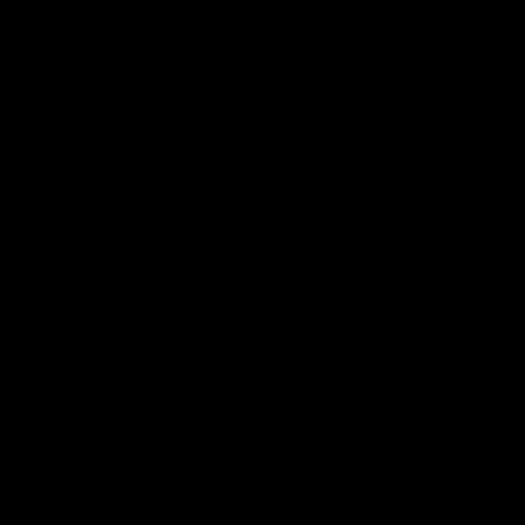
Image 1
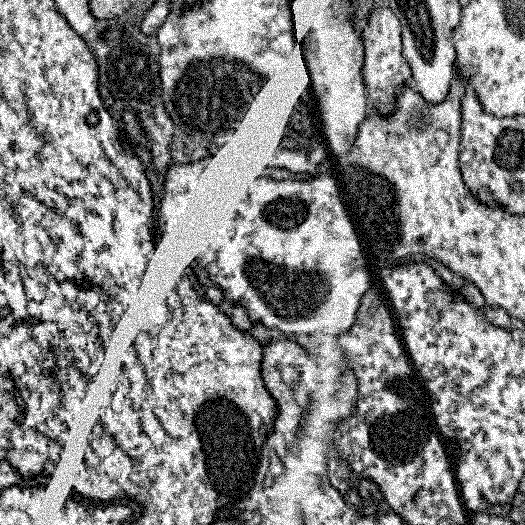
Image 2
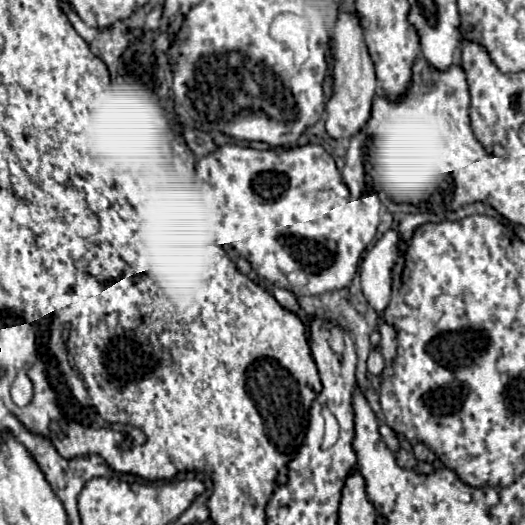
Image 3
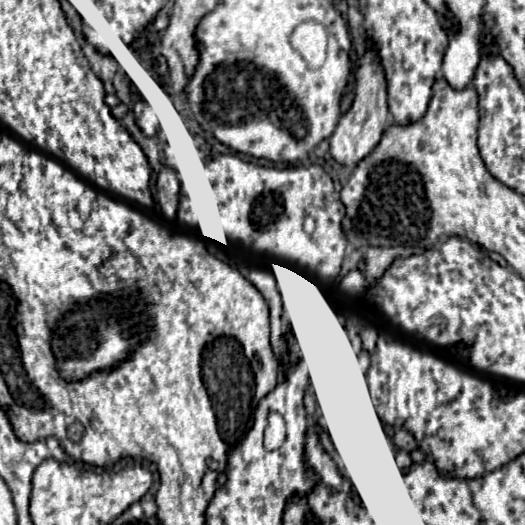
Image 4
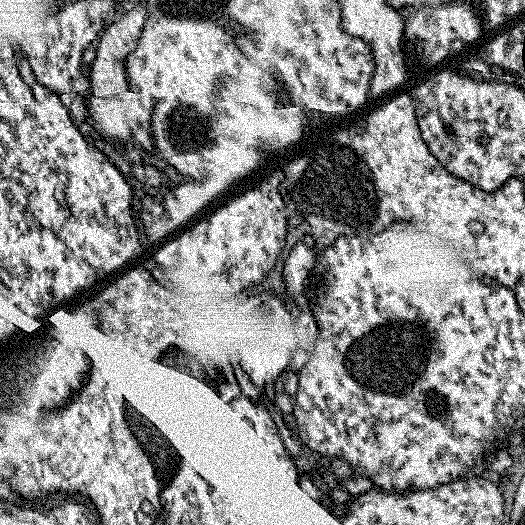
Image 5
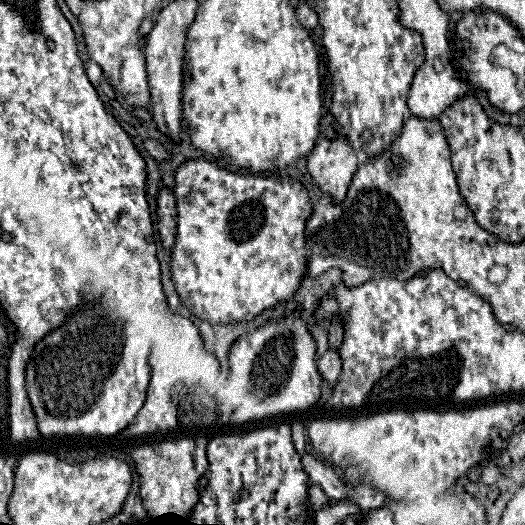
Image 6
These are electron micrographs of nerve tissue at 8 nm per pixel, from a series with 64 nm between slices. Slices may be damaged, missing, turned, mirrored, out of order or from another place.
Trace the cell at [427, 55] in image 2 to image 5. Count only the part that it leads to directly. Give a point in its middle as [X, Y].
[364, 15]

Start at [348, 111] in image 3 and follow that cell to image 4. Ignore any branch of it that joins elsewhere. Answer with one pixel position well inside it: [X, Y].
[359, 132]

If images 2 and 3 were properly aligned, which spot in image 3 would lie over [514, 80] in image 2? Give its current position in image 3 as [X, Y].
[515, 34]

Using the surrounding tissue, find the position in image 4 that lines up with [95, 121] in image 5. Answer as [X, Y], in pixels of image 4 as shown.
[127, 96]

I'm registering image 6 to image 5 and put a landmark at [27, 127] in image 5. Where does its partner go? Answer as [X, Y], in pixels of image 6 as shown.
[49, 92]

